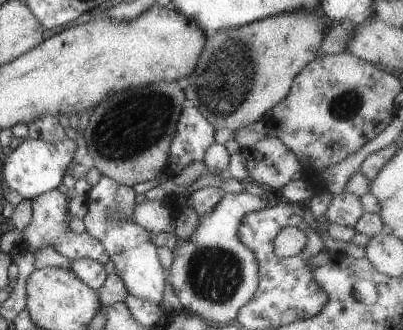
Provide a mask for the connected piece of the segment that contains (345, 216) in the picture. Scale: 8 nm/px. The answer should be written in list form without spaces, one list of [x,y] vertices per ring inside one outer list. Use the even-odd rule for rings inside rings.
[[[341,192],[332,195],[332,199],[324,212],[324,217],[330,223],[341,225],[344,228],[353,228],[363,213],[360,199],[356,195]]]

